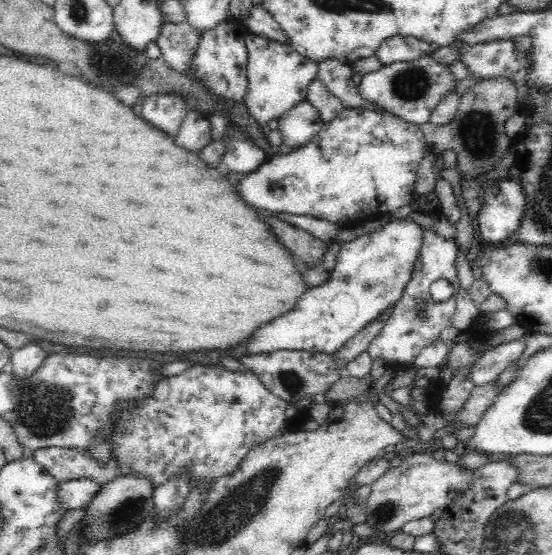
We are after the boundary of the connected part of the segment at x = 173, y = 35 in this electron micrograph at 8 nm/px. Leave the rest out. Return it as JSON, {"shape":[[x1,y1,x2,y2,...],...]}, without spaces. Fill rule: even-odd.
{"shape":[[186,19,179,24,162,22,156,42,162,52,162,59,174,71,190,75,190,62,194,58,196,45,201,35]]}

